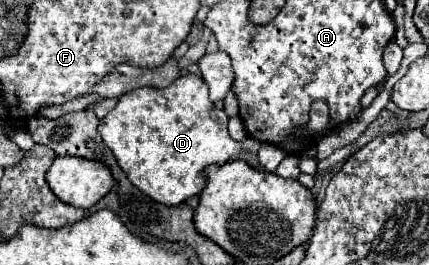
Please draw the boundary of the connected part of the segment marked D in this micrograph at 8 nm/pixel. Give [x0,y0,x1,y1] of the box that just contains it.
[97,73,269,207]

